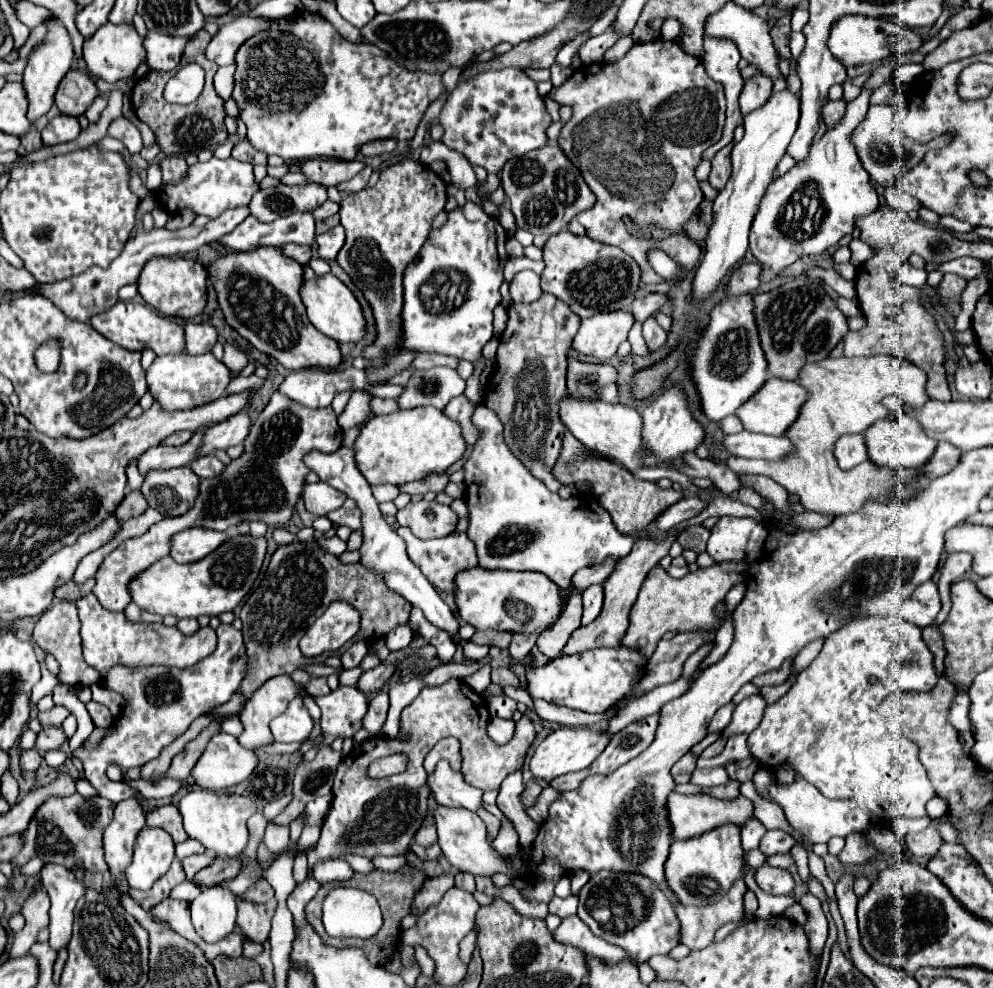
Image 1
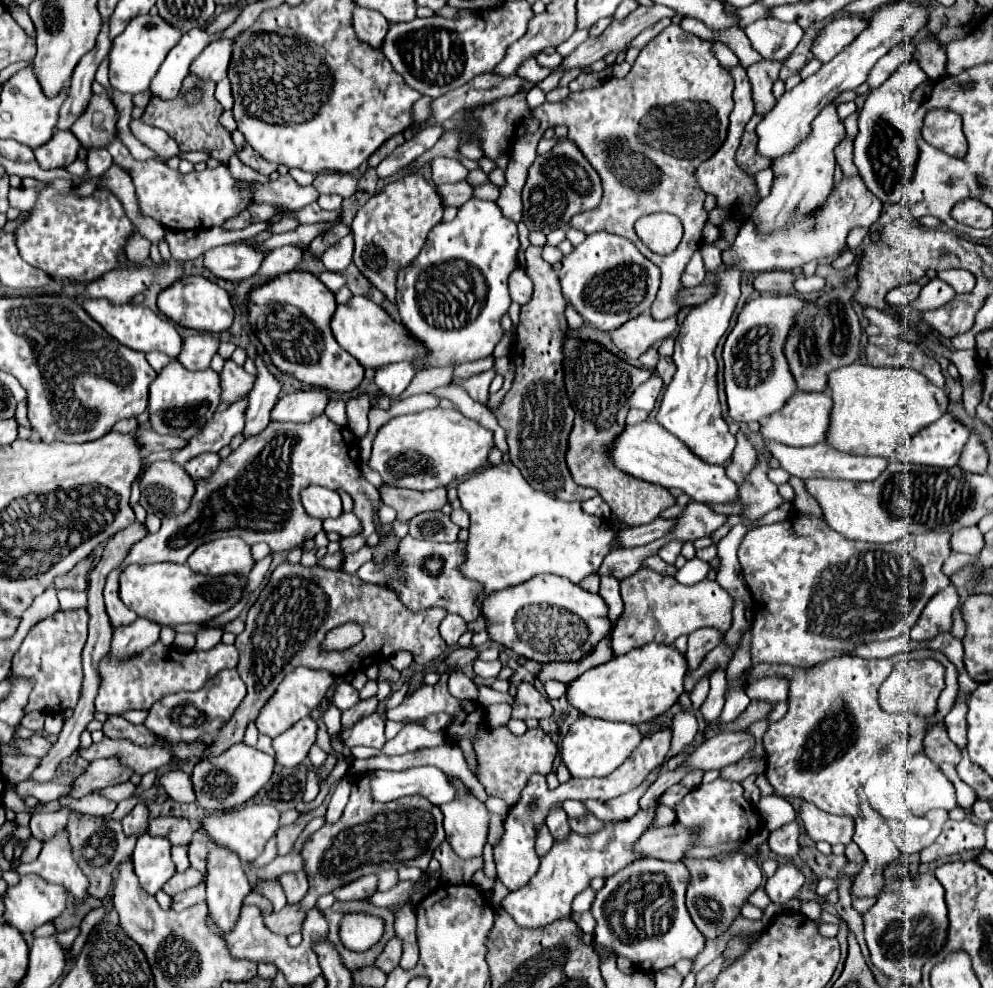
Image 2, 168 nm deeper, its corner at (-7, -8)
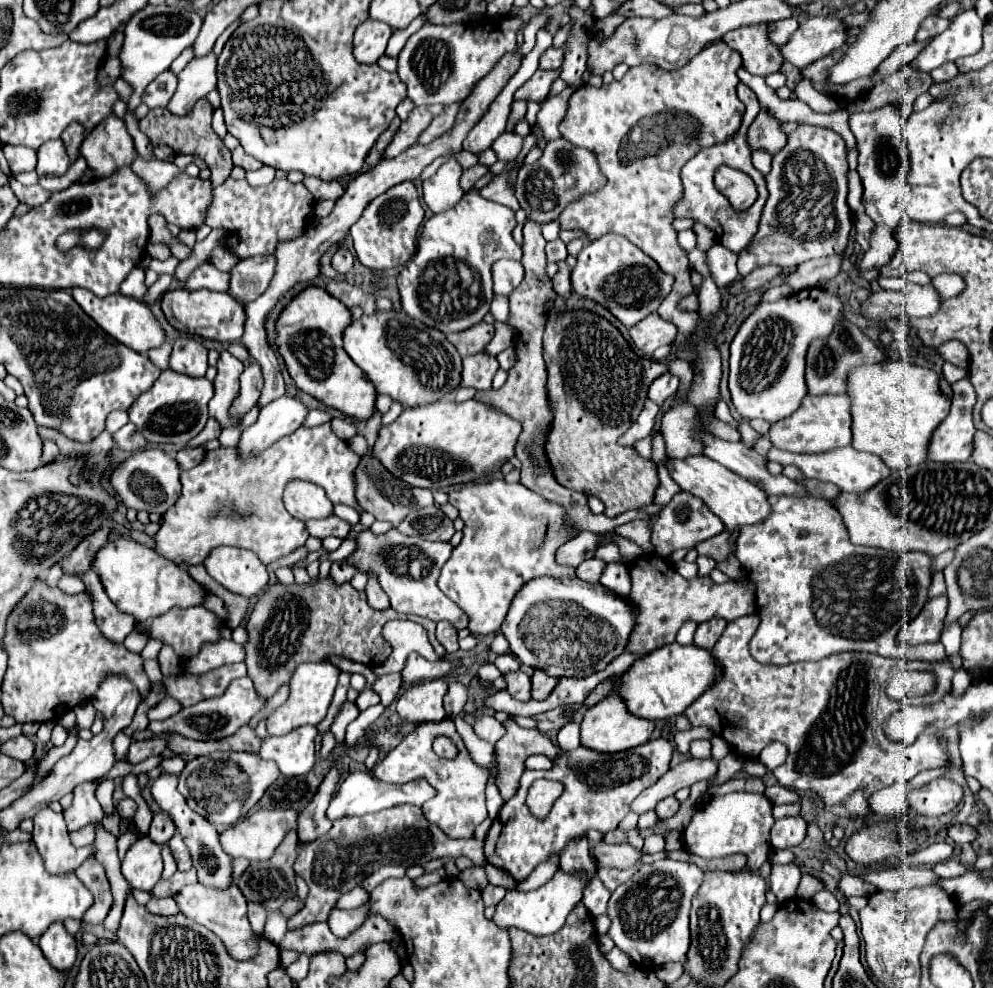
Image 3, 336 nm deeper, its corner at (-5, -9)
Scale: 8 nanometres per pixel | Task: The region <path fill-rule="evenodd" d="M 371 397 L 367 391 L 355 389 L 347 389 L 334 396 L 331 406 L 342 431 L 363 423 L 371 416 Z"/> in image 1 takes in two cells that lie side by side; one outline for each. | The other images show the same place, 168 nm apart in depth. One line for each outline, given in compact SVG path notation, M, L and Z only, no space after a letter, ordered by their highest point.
M347 389L346 391L339 392L337 396L334 396L331 406L336 415L344 411L354 391L355 389Z
M355 390L353 392L344 411L337 415L338 425L340 425L342 431L363 423L371 416L371 397L367 391Z

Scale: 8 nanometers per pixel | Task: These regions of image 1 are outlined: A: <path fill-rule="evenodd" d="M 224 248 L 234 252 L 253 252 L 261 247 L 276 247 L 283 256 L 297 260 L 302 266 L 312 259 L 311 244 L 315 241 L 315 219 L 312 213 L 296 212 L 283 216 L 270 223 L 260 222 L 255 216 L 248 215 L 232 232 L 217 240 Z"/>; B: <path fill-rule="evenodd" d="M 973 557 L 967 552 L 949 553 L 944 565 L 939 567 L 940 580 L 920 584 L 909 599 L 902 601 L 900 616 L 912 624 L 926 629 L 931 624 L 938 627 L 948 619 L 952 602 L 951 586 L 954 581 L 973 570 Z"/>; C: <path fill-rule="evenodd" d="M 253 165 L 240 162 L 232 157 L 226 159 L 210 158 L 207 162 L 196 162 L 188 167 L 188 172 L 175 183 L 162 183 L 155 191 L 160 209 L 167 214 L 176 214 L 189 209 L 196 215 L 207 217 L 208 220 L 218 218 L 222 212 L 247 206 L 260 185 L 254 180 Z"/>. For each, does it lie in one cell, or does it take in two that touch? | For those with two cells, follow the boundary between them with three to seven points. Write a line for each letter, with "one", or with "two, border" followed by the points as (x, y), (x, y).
A: two, border (310, 245), (286, 242), (279, 248)
B: two, border (938, 584), (941, 607), (933, 622)
C: one

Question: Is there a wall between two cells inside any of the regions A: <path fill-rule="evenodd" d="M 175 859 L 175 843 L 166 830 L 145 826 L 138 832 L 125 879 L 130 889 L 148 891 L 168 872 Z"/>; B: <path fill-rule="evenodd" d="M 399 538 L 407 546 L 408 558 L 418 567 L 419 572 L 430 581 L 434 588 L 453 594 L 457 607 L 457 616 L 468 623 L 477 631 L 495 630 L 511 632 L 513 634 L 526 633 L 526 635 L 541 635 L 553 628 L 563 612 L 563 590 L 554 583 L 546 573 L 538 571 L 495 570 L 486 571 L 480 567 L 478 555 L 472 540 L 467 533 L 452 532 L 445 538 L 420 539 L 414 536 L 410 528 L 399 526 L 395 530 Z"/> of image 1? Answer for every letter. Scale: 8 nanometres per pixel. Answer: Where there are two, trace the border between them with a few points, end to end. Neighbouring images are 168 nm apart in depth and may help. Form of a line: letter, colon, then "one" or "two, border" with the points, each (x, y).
A: one
B: two, border (478, 564), (476, 567), (463, 570), (456, 577), (456, 590), (453, 594)

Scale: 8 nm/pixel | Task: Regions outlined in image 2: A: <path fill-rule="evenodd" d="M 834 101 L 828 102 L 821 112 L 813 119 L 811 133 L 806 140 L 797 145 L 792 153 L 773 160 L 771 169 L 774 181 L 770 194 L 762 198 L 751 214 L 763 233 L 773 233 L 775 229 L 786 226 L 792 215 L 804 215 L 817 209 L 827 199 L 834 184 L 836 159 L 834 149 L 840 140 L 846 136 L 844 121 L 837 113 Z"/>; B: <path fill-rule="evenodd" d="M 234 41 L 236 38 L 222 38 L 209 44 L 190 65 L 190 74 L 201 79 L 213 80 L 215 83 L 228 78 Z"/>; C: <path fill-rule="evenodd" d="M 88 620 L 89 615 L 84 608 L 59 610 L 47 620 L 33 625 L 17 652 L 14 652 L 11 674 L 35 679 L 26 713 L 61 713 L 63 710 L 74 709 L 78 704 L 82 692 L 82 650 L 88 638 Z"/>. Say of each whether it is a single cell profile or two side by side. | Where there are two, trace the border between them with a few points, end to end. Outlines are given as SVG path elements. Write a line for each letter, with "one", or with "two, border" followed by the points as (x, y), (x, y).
A: one
B: one
C: one

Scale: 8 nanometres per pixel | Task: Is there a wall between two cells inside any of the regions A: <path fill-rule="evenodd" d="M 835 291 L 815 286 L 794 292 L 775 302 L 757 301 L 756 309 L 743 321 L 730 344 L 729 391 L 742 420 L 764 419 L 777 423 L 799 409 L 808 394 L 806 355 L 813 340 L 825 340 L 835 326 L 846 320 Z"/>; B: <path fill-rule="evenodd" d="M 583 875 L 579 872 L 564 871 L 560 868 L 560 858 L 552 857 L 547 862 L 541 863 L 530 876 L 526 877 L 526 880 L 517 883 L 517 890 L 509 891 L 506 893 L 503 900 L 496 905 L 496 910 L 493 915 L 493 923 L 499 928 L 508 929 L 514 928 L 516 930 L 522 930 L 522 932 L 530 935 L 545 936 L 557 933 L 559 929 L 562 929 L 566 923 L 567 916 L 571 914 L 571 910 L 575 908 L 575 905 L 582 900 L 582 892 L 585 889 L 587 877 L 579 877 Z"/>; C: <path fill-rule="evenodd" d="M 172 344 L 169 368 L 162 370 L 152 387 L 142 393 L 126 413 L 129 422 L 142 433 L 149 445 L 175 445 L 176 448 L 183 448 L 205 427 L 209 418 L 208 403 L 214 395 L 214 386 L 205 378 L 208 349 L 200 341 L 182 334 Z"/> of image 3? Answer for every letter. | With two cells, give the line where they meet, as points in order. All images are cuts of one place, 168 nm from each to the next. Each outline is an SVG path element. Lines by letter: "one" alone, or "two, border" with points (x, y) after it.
A: one
B: two, border (559, 867), (551, 878), (536, 888), (527, 891), (517, 890)
C: two, border (168, 369), (171, 368), (176, 372), (189, 376), (204, 377)

